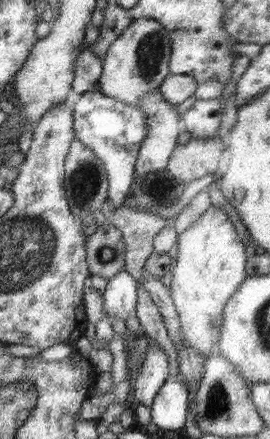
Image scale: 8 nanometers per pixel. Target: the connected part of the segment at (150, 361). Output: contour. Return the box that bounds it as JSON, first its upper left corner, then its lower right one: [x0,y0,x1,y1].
[130,338,172,406]

